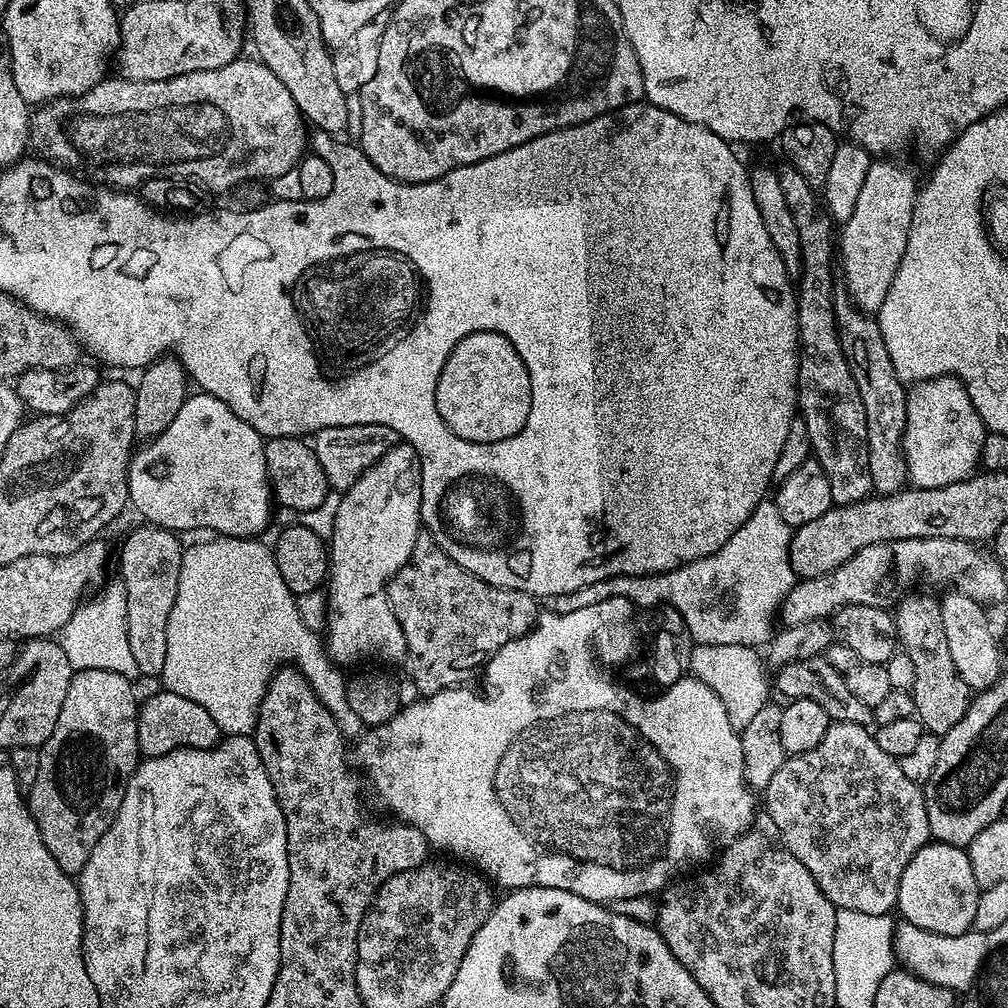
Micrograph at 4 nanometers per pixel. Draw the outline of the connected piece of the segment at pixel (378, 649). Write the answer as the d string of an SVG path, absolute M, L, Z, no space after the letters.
M397 442L386 450L386 454L382 454L382 458L378 462L374 462L364 473L358 478L358 482L354 482L354 486L350 486L348 491L343 493L338 502L338 514L334 518L334 530L330 537L330 559L328 561L328 578L326 581L326 595L328 598L328 623L326 625L326 647L328 649L328 657L333 664L337 666L345 666L344 664L356 664L359 660L396 660L403 661L406 654L406 638L402 634L402 626L398 626L398 618L394 618L394 610L388 601L388 581L392 579L392 575L396 573L408 561L410 554L414 550L414 542L422 535L422 525L420 523L420 503L422 502L422 470L420 469L420 459L411 444Z

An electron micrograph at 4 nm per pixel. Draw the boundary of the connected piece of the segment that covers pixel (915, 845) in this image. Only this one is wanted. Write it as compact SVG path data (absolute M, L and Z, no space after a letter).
M829 723L826 734L822 734L822 740L818 742L818 746L814 746L812 750L806 750L806 754L789 756L785 759L778 774L774 774L774 778L770 778L770 782L762 790L762 804L763 807L764 804L768 807L765 808L766 815L774 822L780 835L781 844L788 849L790 854L794 854L794 858L798 858L798 862L802 862L802 866L806 866L806 870L810 870L810 874L814 874L814 882L818 882L822 894L826 894L826 898L830 898L830 902L837 910L845 908L862 914L886 916L896 908L898 882L902 880L902 870L906 870L910 858L914 858L914 854L918 854L918 850L922 850L924 845L929 843L932 831L926 814L923 787L910 782L910 778L906 778L899 759L886 754L886 750L882 750L882 746L878 746L875 735L868 731L869 729L862 724Z

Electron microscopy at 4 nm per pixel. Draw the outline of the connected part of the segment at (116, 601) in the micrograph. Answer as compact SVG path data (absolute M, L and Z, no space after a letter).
M105 583L102 590L85 599L77 607L70 622L66 622L66 626L60 629L58 642L62 650L66 650L66 658L70 658L73 669L114 670L114 674L136 678L140 676L140 671L134 663L134 653L130 650L126 622L126 590L123 583L115 583Z

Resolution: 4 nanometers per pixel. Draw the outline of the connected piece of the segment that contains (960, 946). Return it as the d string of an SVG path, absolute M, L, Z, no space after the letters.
M901 919L892 930L897 961L915 976L920 976L931 984L951 988L953 992L957 992L969 981L973 981L973 973L976 972L977 964L980 964L984 957L989 939L989 933L975 930L969 930L957 936L934 934L930 930L922 930L918 926L914 926L905 919Z

